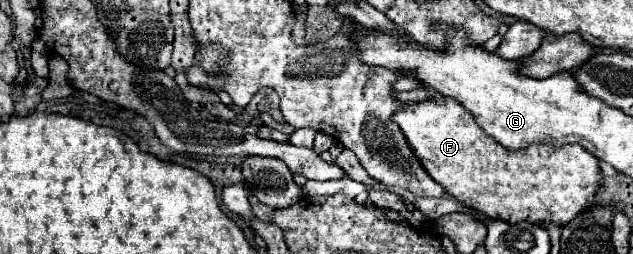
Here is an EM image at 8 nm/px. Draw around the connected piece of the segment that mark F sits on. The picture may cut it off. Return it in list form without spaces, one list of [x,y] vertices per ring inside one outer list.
[[[435,95],[421,103],[409,103],[407,107],[393,113],[391,121],[399,125],[405,139],[409,139],[409,145],[417,159],[421,161],[423,169],[457,201],[463,205],[485,213],[489,219],[501,219],[509,223],[517,221],[553,221],[559,225],[565,225],[575,215],[579,215],[589,203],[589,197],[595,197],[595,191],[599,187],[599,165],[597,159],[581,149],[581,145],[561,145],[561,149],[553,149],[553,145],[529,145],[529,149],[505,149],[501,143],[497,143],[493,137],[489,137],[485,131],[477,129],[477,123],[473,115],[451,97]]]

